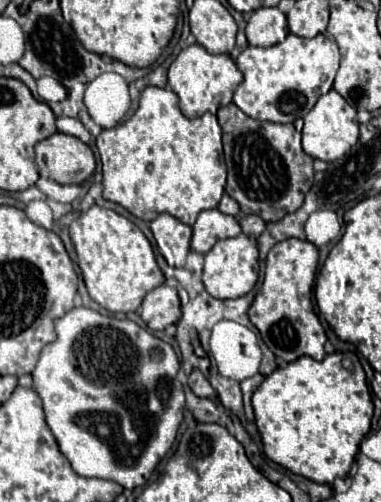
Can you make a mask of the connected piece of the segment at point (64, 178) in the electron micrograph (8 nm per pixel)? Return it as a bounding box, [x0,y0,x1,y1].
[36,132,97,184]

